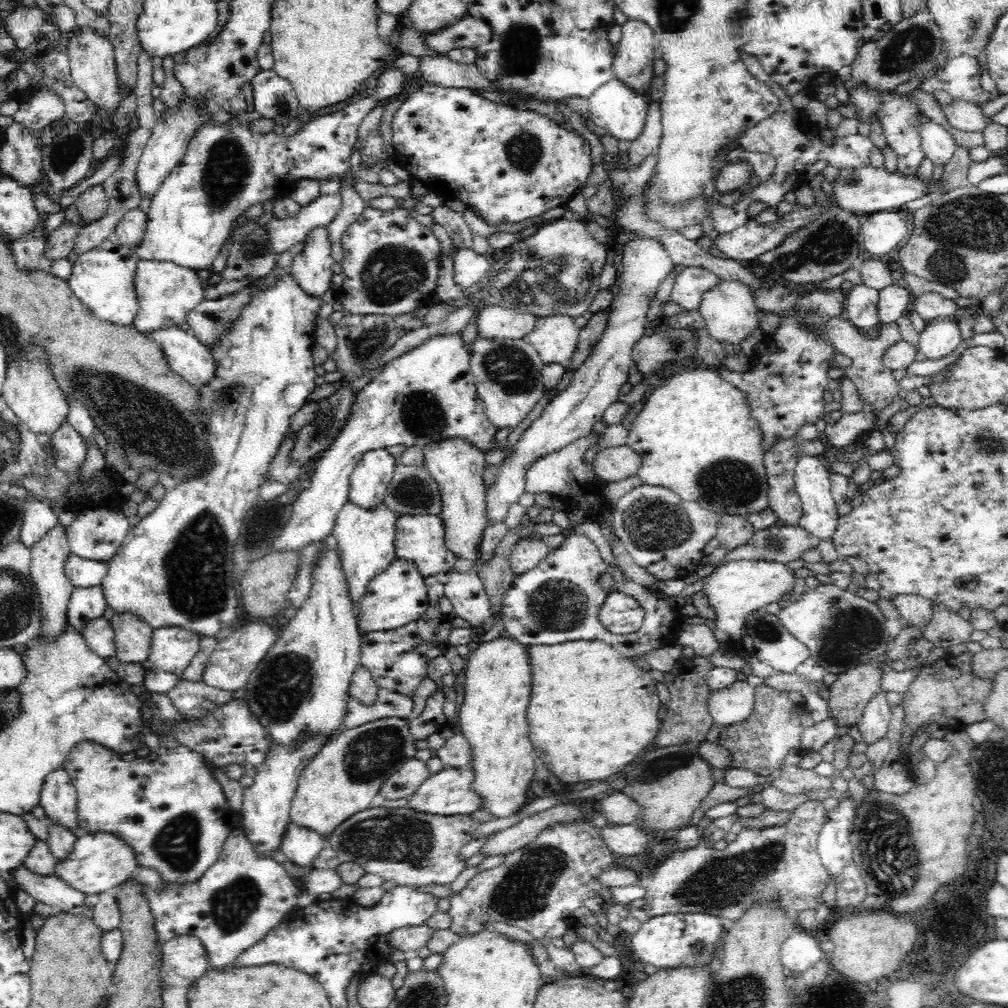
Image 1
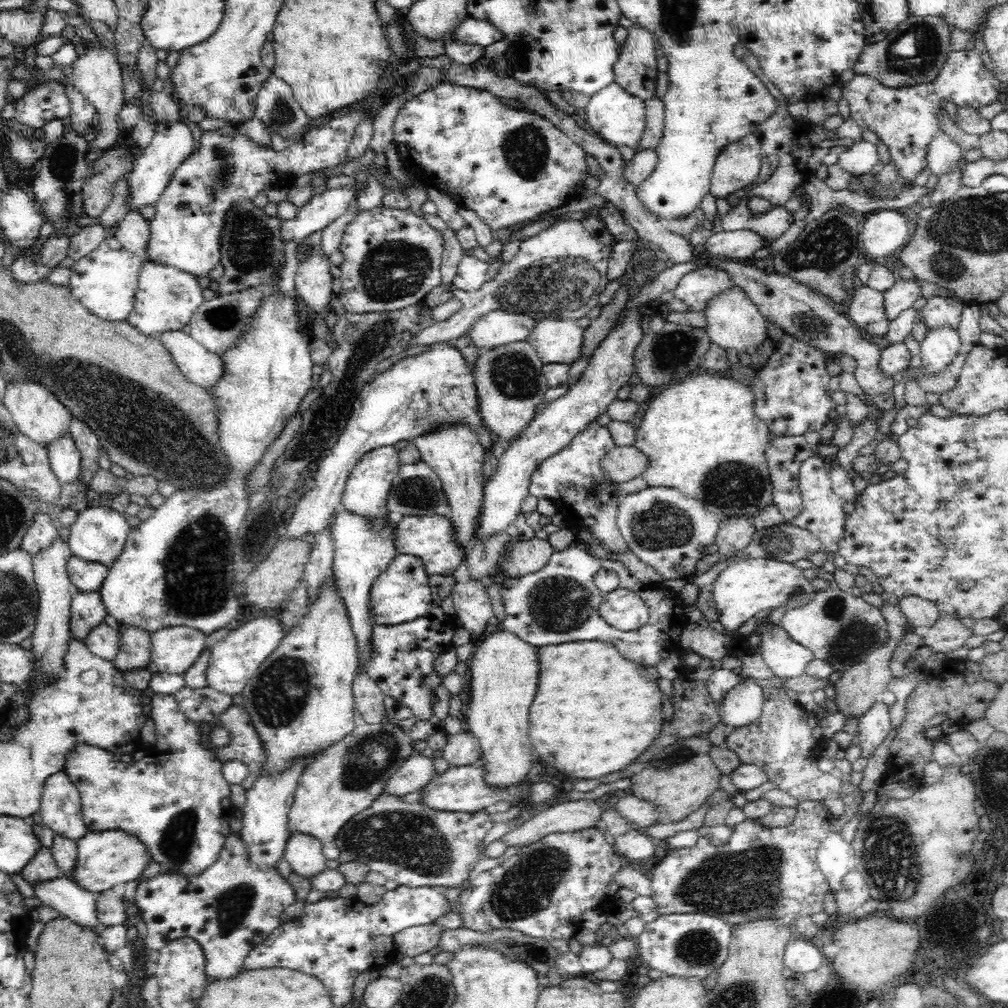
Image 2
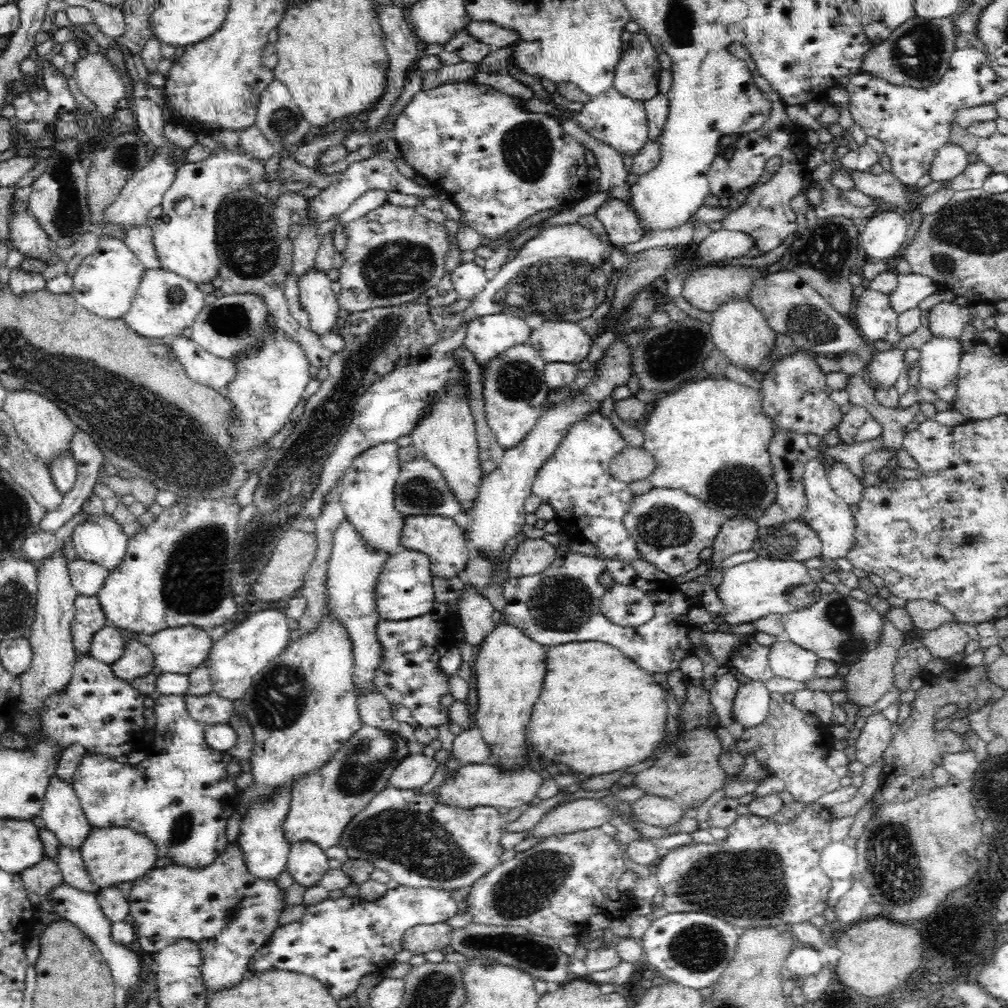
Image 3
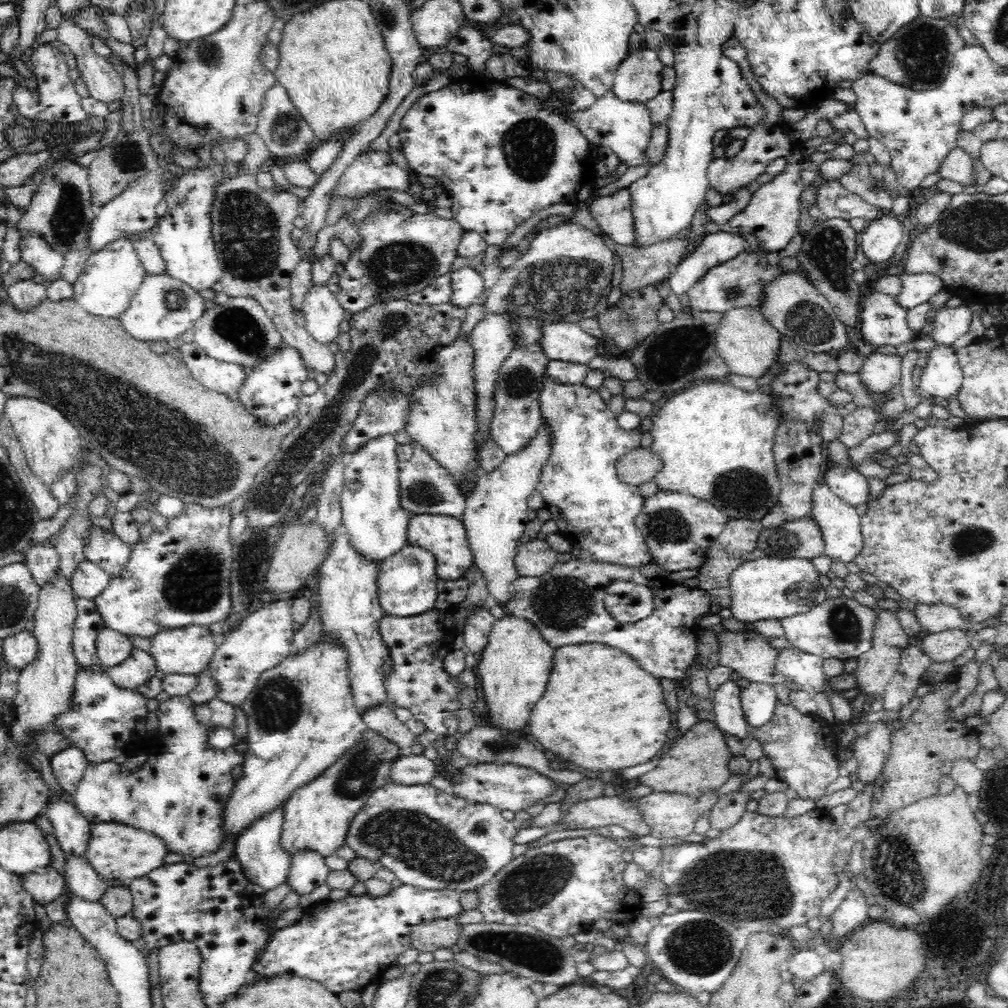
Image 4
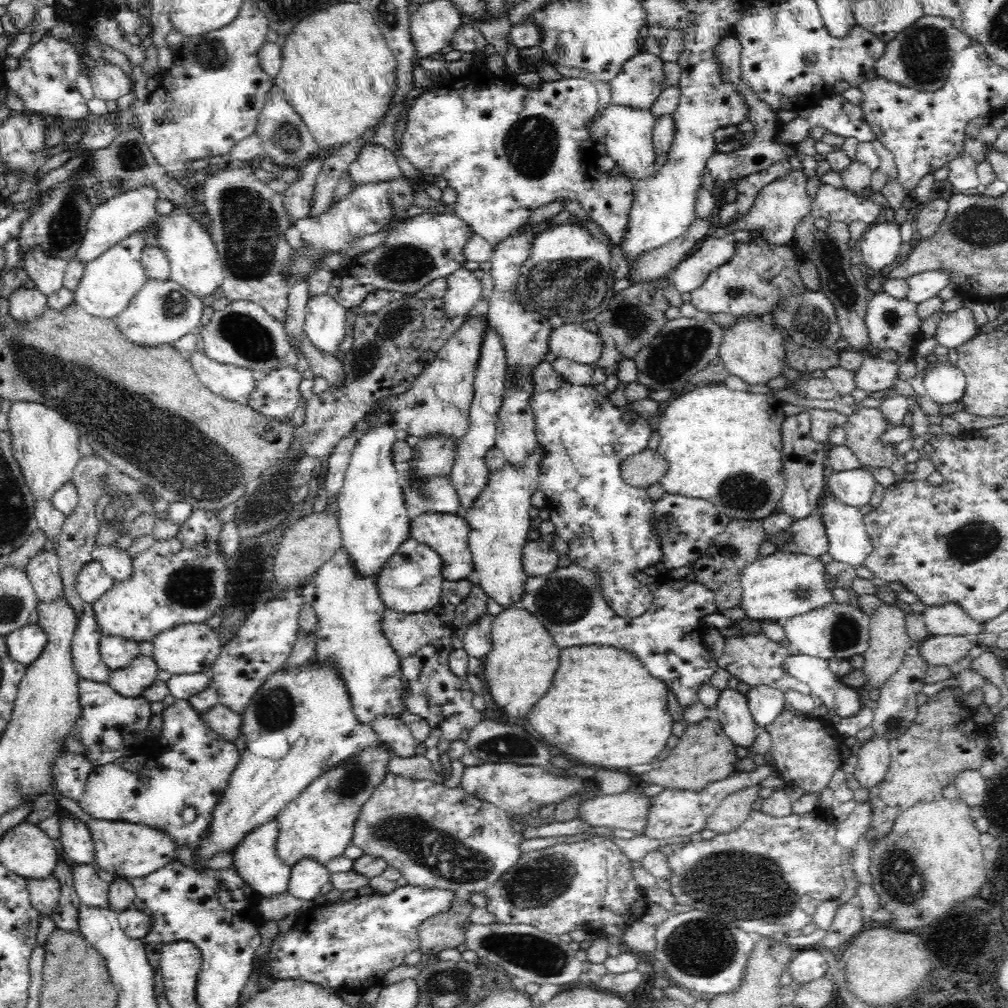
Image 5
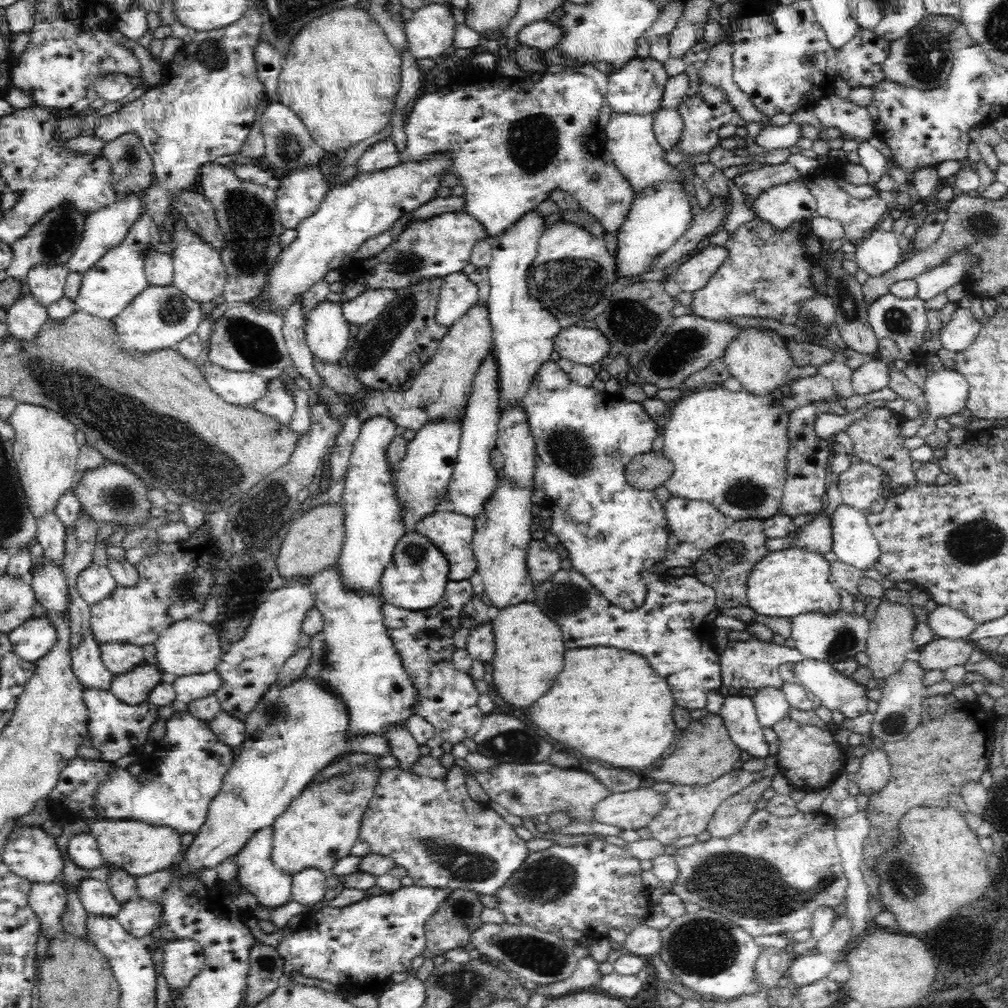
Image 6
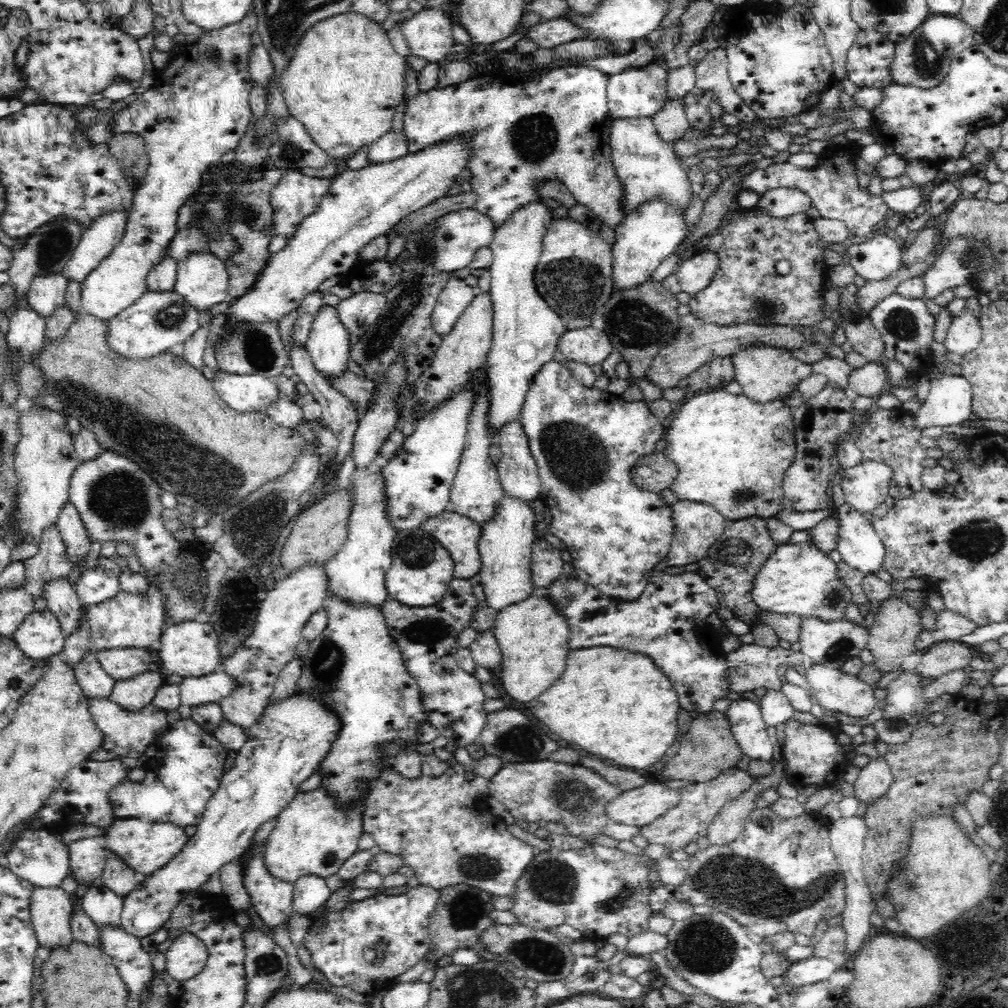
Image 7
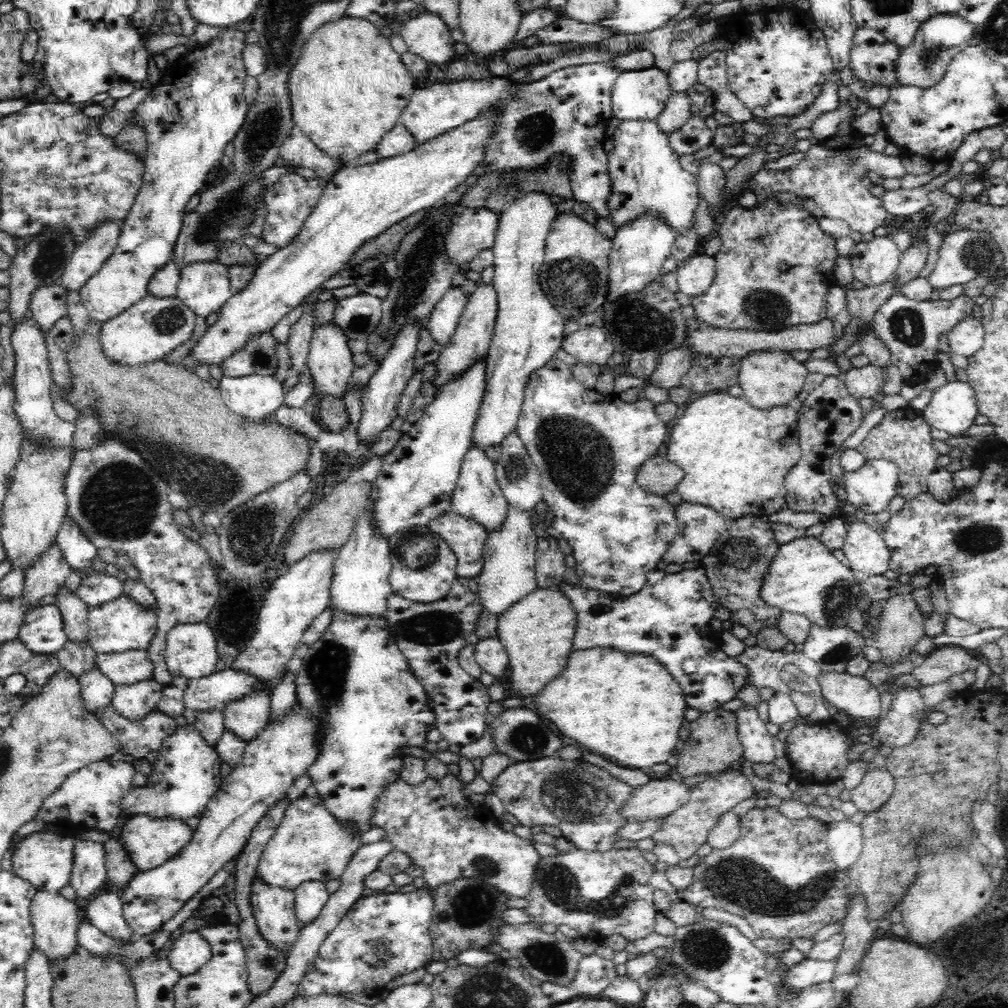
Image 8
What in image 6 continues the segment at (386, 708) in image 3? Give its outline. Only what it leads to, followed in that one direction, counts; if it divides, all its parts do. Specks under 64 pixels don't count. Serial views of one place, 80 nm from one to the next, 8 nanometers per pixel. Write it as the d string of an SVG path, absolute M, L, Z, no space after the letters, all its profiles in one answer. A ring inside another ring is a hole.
M407 725L388 726L382 736L388 739L390 754L398 759L398 768L412 773L412 766L421 757L418 747L421 745L416 742L413 734L407 729Z

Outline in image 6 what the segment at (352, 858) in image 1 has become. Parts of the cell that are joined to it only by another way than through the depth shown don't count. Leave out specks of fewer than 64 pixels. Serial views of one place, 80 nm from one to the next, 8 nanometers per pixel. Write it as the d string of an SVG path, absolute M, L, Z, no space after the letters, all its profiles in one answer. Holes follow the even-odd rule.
M455 763L451 766L444 778L430 778L423 777L418 774L406 772L398 767L390 767L386 770L381 771L381 775L377 780L373 797L370 799L368 806L364 812L360 830L358 832L358 840L360 842L367 842L370 845L371 852L382 856L392 858L395 865L402 866L408 870L408 876L412 878L416 886L432 887L433 889L446 889L453 891L459 888L468 890L474 890L481 895L493 894L498 892L506 882L508 878L522 866L526 856L530 853L528 847L526 847L526 841L514 831L514 826L507 824L504 820L490 807L489 802L481 803L473 800L466 789L465 778L467 774L464 772L464 768L456 765Z

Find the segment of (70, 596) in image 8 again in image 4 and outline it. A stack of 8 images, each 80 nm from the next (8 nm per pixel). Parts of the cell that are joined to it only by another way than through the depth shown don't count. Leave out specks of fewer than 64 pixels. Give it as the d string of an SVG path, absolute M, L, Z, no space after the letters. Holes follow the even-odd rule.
M50 540L26 550L26 567L32 573L32 579L38 587L50 583L59 572L59 555L56 546L51 546Z

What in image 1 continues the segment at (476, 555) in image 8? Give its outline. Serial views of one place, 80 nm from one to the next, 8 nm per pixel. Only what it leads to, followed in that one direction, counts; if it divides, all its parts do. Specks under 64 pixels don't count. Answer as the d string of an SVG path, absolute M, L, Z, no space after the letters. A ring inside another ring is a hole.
M437 514L399 515L396 520L395 552L397 558L413 562L421 576L448 574L453 570L457 557L446 547L444 521Z

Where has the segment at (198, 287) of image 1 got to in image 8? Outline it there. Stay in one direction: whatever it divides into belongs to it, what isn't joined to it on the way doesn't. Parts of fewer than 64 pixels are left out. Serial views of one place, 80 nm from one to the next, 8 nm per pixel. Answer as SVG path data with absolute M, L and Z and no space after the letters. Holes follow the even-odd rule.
M144 296L122 314L102 323L100 343L102 352L112 362L140 366L152 360L162 360L172 350L188 341L194 332L196 315L177 296L156 298Z

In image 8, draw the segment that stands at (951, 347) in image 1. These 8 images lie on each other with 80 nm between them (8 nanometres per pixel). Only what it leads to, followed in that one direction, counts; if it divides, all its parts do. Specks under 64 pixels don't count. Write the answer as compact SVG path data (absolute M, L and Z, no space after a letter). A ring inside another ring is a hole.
M960 380L948 382L944 386L932 392L931 401L925 409L920 412L928 425L938 430L944 430L952 436L968 436L968 428L974 424L976 416L980 414L978 411L978 403L976 403L975 392L969 385L968 381Z

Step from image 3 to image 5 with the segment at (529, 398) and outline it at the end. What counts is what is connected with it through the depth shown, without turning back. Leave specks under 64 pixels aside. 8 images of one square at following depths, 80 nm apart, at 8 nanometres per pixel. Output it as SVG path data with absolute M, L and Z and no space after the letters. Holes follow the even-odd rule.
M507 367L504 376L504 394L496 422L495 447L502 451L506 462L514 466L522 466L537 446L534 413L529 403L534 390L533 370Z

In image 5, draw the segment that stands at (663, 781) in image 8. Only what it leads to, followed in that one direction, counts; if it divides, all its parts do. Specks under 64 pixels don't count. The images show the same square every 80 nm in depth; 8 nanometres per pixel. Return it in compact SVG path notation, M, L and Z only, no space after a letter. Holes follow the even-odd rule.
M640 790L622 793L600 794L592 800L580 804L579 818L593 827L605 826L608 829L624 828L641 835L647 825L652 797Z

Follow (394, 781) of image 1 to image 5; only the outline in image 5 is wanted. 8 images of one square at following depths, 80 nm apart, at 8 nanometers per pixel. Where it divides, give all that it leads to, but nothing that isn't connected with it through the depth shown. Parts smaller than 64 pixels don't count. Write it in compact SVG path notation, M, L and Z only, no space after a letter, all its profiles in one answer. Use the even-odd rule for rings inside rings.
M392 755L389 758L387 769L396 776L409 779L428 779L437 783L443 783L445 776L432 768L432 762L425 756L412 756L412 758L402 758Z

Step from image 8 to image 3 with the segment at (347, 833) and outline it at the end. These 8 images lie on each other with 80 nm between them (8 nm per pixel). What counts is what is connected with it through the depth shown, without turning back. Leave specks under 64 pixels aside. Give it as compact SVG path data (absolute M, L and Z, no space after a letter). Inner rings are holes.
M362 725L346 744L336 750L336 754L328 762L320 766L316 772L302 776L293 784L290 808L283 825L286 842L291 845L296 842L313 842L323 851L332 846L339 846L340 838L352 818L389 784L390 775L396 765L410 755L406 745L408 742L397 736L397 733L396 736L392 736L392 733L394 732L384 732L375 726Z

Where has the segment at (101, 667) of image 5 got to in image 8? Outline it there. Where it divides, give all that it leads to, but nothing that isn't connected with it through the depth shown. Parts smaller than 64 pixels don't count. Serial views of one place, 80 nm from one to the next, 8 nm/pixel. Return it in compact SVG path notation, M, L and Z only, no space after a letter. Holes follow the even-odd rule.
M96 666L93 670L83 673L78 680L81 697L88 712L94 715L98 710L111 706L115 685L104 677L104 674L100 673Z

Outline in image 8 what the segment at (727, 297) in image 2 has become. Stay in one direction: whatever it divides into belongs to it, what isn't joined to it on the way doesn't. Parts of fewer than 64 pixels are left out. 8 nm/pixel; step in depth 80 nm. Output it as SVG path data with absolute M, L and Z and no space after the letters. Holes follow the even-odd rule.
M760 350L740 358L738 384L742 388L742 397L750 403L750 406L760 409L788 406L802 392L809 373L804 363L798 362L789 352Z

